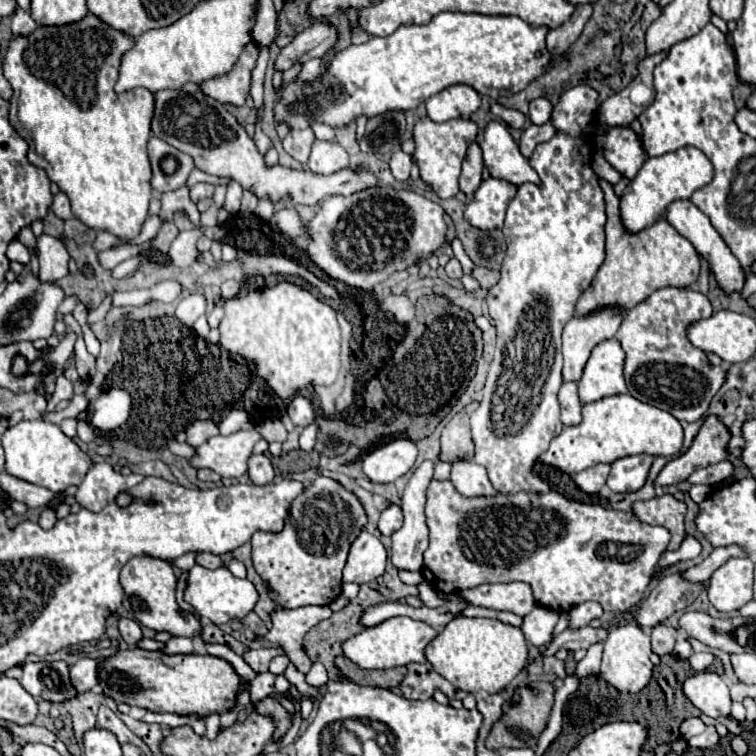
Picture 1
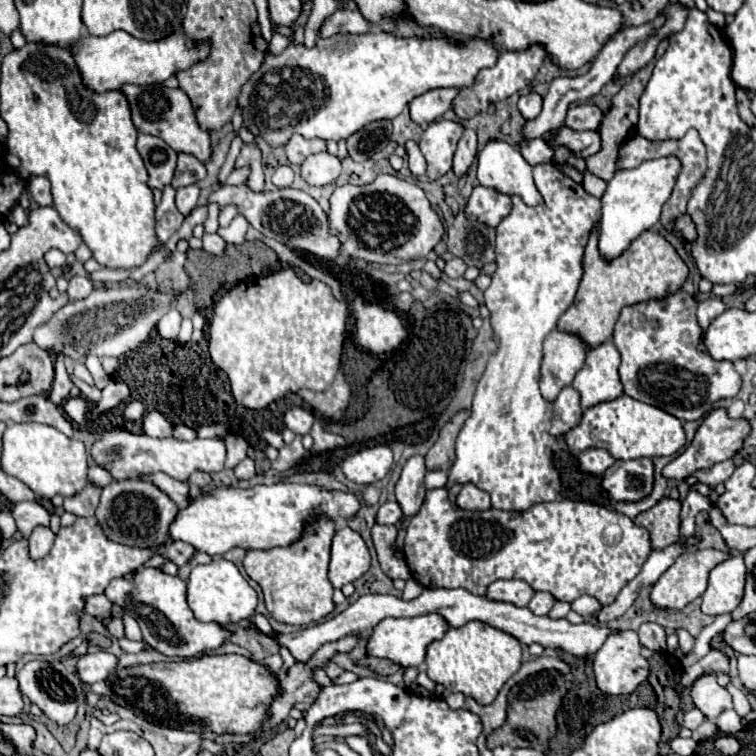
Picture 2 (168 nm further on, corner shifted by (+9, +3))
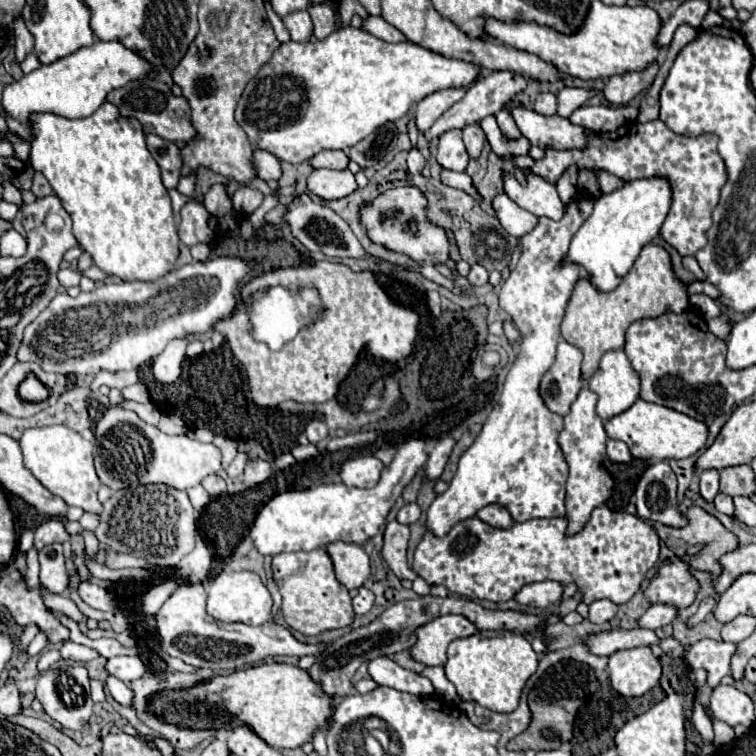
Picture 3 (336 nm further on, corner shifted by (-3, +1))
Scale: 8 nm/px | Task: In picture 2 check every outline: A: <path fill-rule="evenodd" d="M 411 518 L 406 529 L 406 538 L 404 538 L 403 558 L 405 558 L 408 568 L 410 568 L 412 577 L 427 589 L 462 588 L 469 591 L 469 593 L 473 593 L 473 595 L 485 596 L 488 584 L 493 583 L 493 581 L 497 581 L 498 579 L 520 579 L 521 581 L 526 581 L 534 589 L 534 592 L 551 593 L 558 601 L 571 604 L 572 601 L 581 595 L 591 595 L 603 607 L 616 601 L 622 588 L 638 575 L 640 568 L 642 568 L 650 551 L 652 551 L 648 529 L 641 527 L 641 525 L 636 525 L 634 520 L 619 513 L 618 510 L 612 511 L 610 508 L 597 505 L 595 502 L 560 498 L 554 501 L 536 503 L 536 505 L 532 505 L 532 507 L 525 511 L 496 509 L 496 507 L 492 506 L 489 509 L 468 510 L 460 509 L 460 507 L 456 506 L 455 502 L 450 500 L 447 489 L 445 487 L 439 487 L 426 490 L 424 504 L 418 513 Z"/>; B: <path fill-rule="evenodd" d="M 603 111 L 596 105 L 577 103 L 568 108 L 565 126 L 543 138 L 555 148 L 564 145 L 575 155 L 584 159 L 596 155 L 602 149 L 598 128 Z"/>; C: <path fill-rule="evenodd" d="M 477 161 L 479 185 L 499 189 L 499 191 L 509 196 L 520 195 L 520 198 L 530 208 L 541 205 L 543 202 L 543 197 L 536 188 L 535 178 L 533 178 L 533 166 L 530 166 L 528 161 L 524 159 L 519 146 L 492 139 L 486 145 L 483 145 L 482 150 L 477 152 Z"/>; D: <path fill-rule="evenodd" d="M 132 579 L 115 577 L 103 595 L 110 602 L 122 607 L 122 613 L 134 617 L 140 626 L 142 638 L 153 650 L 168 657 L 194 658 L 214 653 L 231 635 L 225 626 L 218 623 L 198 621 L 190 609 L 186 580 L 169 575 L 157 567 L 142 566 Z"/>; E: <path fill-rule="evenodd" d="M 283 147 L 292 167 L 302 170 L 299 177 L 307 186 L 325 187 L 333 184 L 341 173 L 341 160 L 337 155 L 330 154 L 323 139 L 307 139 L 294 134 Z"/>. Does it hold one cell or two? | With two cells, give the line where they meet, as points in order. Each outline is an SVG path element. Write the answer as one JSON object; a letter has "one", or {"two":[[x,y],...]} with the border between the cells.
{"A":"one","B":{"two":[[564,126],[568,126],[573,131],[596,130]]},"C":"one","D":"one","E":{"two":[[326,150],[313,152],[299,167]]}}

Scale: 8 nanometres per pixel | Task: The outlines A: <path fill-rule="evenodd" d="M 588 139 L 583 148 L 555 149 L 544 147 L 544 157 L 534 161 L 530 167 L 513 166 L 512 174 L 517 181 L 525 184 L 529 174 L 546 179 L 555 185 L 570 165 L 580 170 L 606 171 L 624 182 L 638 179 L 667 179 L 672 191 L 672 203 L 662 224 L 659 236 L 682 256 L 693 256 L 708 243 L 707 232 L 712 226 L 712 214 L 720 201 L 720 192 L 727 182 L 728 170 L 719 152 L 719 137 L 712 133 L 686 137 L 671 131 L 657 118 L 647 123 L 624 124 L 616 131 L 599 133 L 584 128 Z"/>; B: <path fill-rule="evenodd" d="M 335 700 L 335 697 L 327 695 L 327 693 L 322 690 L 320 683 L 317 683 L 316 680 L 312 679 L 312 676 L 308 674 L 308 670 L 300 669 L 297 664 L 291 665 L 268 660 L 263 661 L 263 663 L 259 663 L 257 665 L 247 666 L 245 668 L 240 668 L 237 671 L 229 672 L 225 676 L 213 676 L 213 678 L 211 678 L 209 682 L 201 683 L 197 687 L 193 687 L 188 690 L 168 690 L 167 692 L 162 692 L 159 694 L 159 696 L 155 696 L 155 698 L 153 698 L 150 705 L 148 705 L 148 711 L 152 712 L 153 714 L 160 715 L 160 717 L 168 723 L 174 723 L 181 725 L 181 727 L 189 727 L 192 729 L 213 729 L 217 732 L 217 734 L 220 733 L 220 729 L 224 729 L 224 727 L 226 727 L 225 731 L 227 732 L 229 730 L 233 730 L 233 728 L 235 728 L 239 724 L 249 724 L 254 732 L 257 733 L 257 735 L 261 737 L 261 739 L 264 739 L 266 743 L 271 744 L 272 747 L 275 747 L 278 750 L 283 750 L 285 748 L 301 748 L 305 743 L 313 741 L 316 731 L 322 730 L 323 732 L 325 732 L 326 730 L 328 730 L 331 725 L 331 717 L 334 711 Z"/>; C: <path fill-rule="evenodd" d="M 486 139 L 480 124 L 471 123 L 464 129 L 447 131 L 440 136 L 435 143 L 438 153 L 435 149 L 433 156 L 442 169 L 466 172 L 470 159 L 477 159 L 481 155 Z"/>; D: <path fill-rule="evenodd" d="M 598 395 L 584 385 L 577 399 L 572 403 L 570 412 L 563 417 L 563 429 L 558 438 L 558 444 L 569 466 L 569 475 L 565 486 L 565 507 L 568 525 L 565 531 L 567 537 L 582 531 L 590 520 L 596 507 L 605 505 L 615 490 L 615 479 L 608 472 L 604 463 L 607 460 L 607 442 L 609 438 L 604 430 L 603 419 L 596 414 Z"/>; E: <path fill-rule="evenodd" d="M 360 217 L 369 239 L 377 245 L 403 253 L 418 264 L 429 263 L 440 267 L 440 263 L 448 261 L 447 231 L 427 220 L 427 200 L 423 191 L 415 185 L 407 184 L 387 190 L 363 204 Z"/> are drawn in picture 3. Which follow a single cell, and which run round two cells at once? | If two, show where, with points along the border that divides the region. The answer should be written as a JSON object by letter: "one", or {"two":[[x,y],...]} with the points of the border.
{"A":"one","B":"one","C":{"two":[[461,129],[462,142],[467,150],[467,154],[471,158]]},"D":"one","E":"one"}

